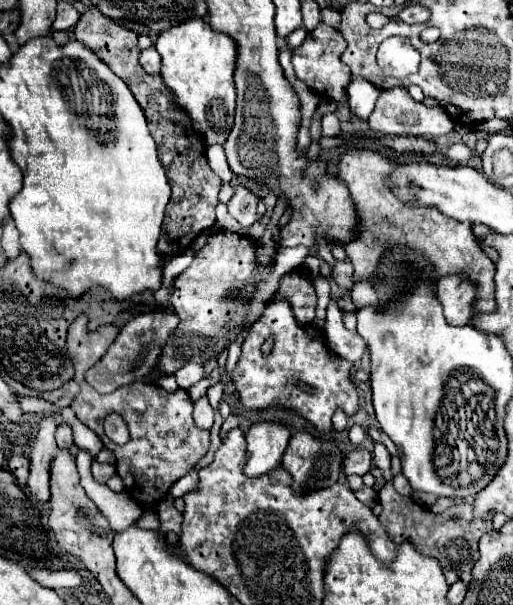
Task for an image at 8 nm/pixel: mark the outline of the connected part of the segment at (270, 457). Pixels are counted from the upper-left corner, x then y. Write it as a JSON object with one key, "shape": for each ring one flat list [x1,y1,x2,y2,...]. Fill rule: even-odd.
{"shape":[[258,422,254,424,248,434,248,462,246,462,246,474,248,476,260,476,272,470,280,464,282,454,288,446,290,438,290,426,282,422]]}

